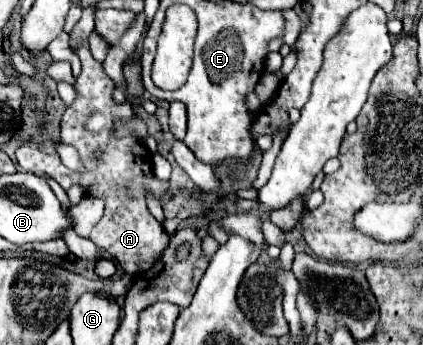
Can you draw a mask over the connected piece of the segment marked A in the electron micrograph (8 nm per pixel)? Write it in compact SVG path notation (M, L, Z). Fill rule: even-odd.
M82 41L74 53L82 61L82 73L76 77L74 91L76 99L64 111L60 123L60 143L76 147L84 171L72 171L62 165L58 155L48 155L29 146L22 146L16 151L18 165L28 173L46 173L54 177L64 189L70 185L80 185L86 197L98 197L106 203L102 219L90 233L90 239L108 251L114 259L120 261L126 273L144 273L170 243L170 235L164 227L152 217L146 205L146 195L154 195L158 201L168 193L170 183L160 181L152 171L150 151L140 145L134 135L114 137L116 121L130 121L134 117L130 103L116 103L112 97L114 81L104 73L102 63L98 63L88 47L88 41ZM32 157L32 161L30 161Z

